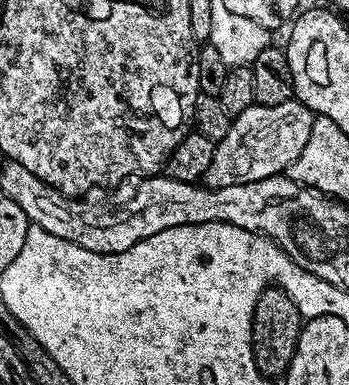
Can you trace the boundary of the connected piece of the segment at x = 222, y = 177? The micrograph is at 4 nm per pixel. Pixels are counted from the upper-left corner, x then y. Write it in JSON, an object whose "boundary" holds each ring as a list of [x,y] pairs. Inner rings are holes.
{"boundary":[[[298,100],[279,102],[279,106],[252,104],[243,114],[233,117],[227,138],[216,141],[211,154],[211,166],[203,181],[206,188],[239,186],[243,182],[259,182],[263,178],[282,175],[303,154],[315,114]]]}

